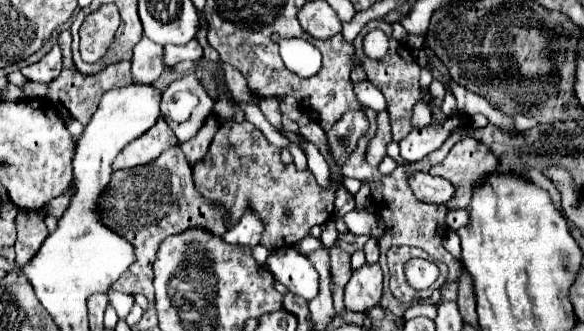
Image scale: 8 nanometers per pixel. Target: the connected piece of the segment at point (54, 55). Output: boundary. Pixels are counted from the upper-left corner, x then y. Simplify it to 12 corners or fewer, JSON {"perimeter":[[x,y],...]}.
{"perimeter":[[55,45],[41,61],[23,67],[29,81],[51,83],[61,73]]}

